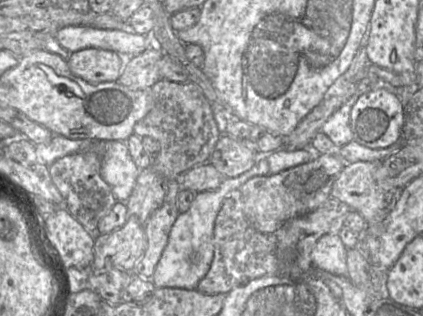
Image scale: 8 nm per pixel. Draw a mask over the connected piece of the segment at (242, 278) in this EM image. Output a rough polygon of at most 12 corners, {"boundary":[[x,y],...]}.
{"boundary":[[240,189],[215,220],[213,260],[196,290],[227,294],[313,266],[319,238],[351,210],[330,197],[262,233]]}

